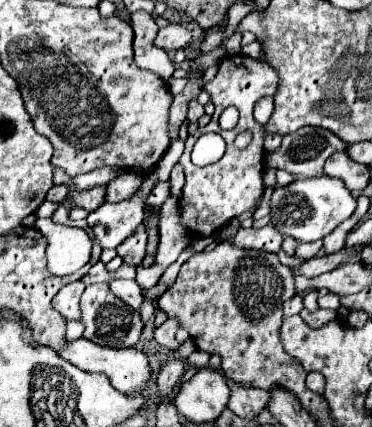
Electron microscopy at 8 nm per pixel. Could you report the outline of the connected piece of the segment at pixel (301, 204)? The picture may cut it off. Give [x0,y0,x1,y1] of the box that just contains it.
[272,178,356,242]

